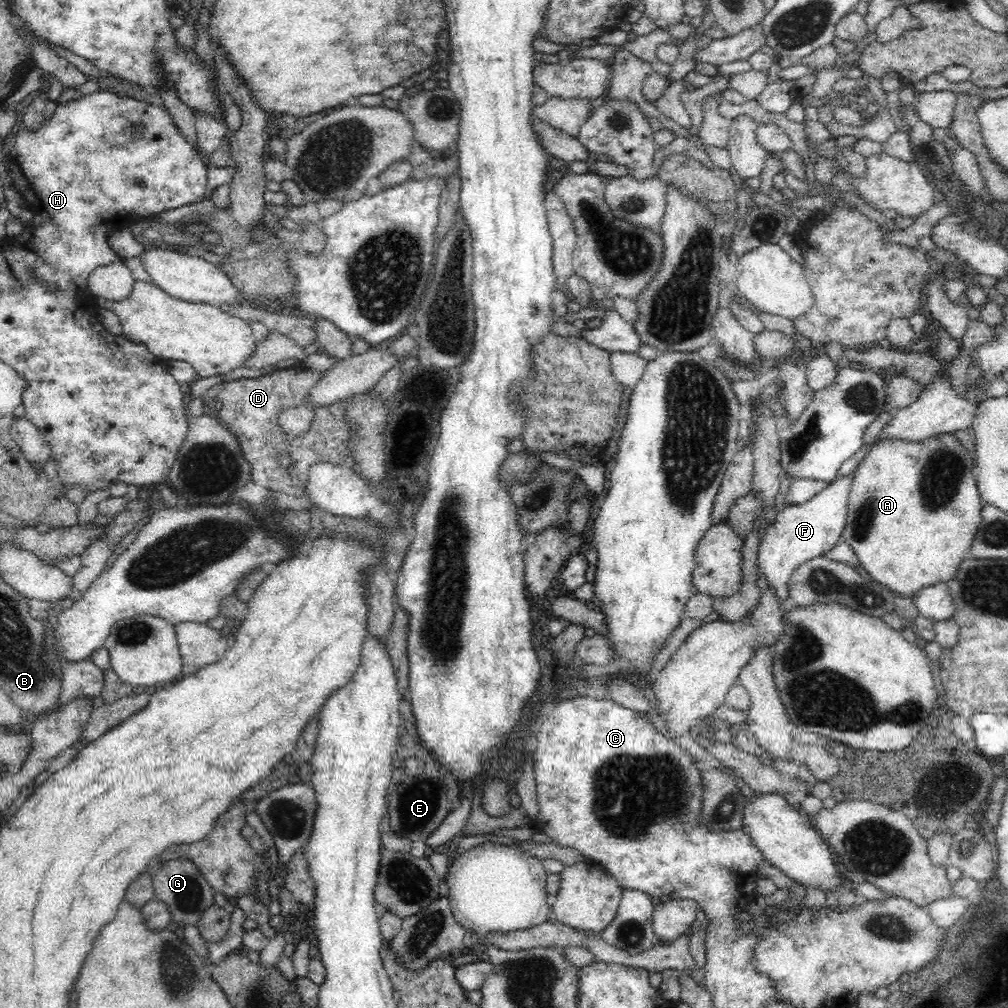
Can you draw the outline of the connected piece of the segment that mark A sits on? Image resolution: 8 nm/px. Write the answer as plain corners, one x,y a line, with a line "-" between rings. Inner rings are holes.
952,433
944,434
940,438
932,438
926,442
911,444
910,442
880,442
874,449
866,454
866,457
858,464
858,472
854,476
849,492
849,503
847,510
846,528
842,534
842,540
850,546
858,564
880,585
886,587
892,594
913,600
916,593
923,588
937,585
938,583
948,584
958,572
962,561
968,556
968,551
972,548
981,517
981,498
978,496
978,489
975,483
974,458
971,458
955,440

